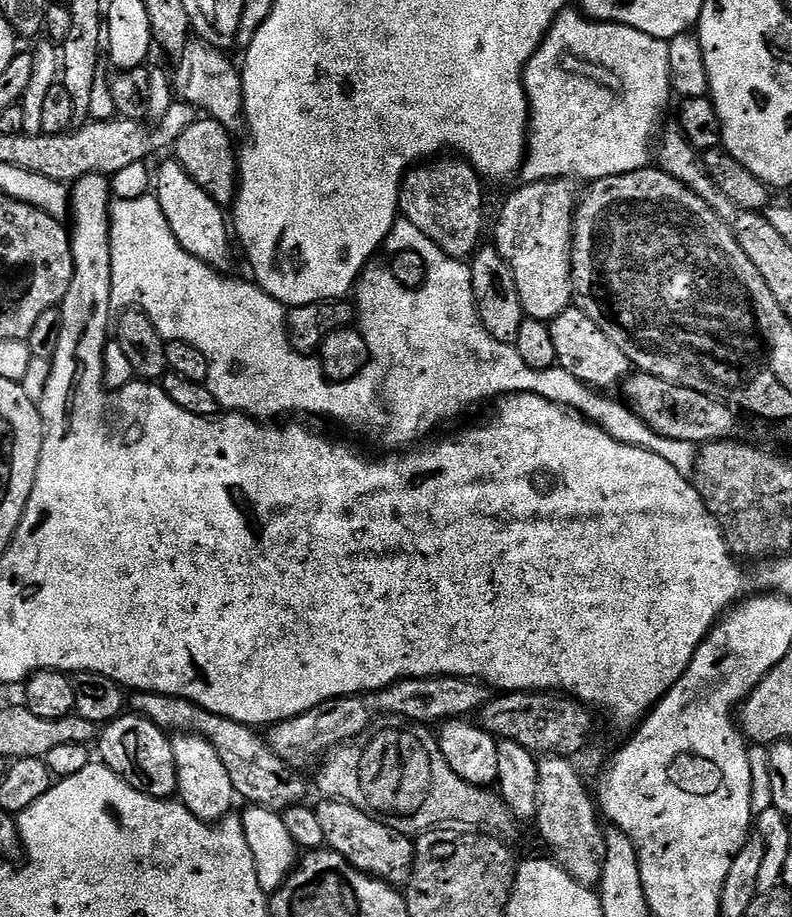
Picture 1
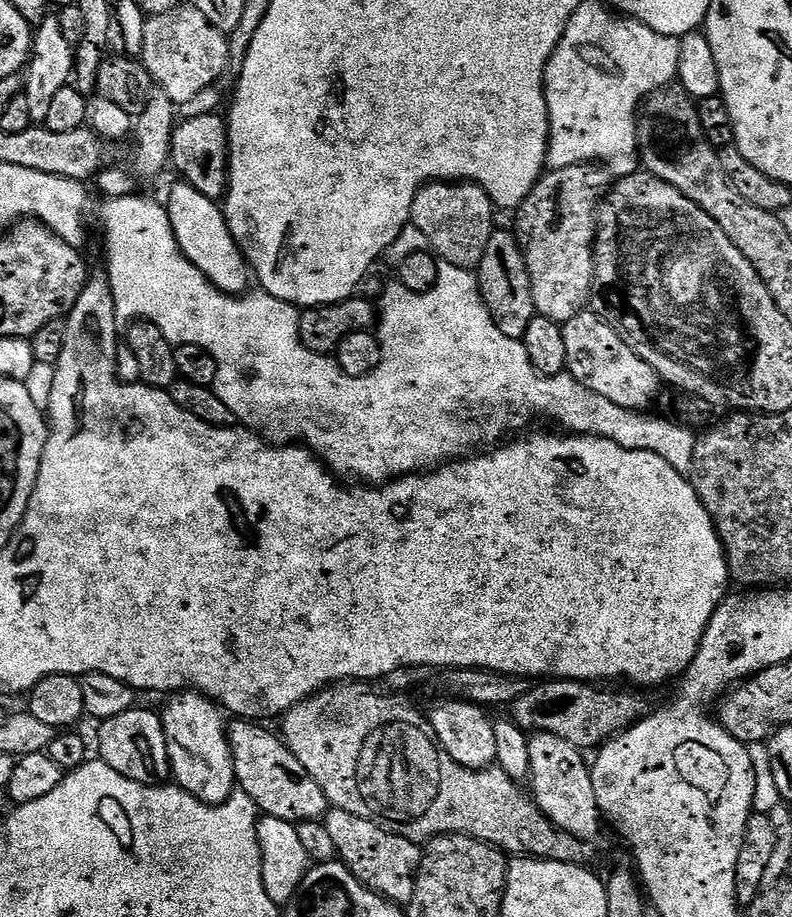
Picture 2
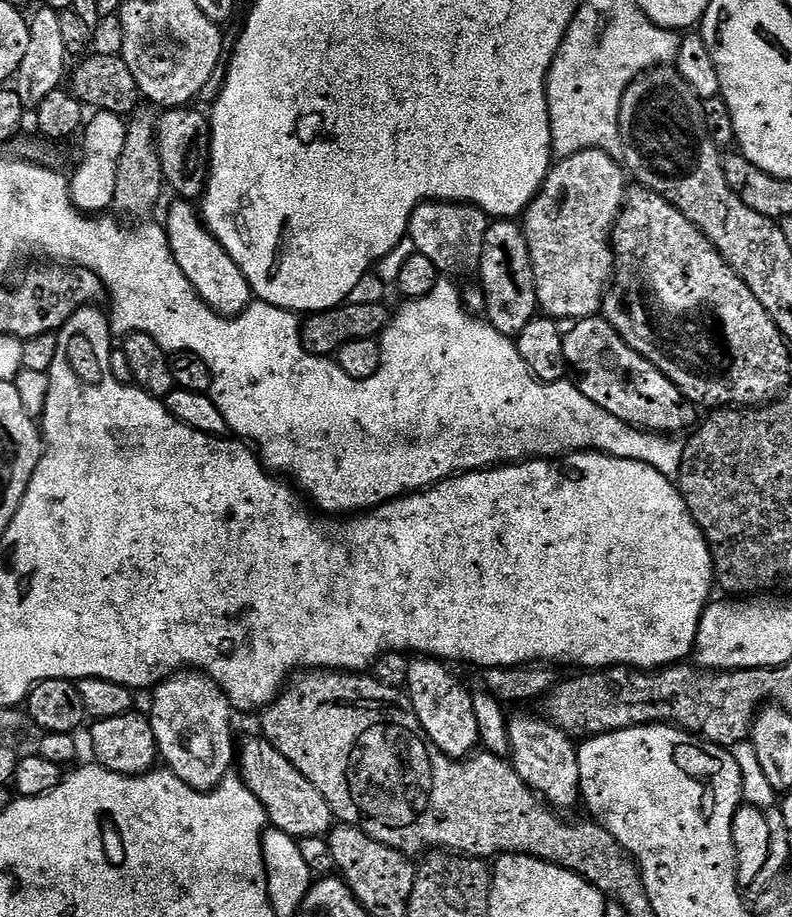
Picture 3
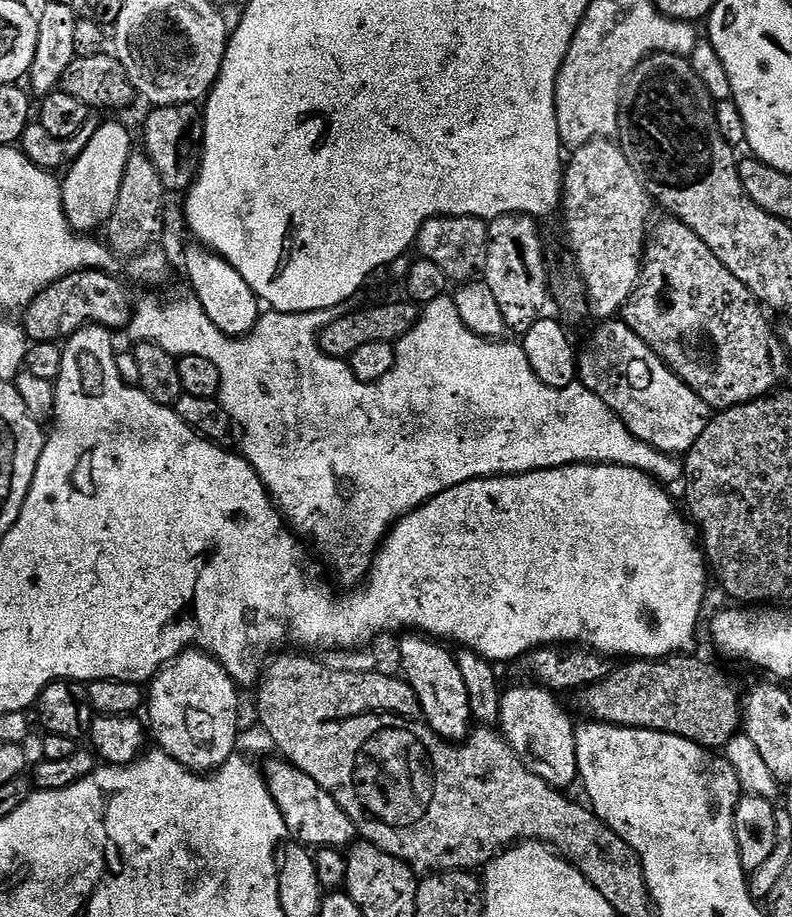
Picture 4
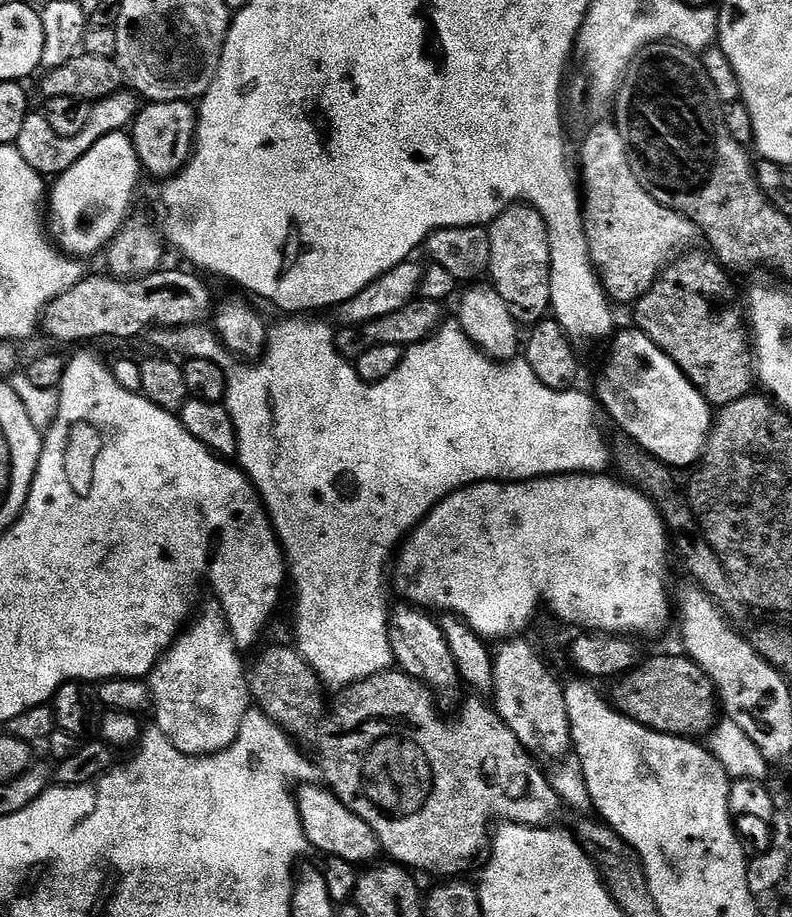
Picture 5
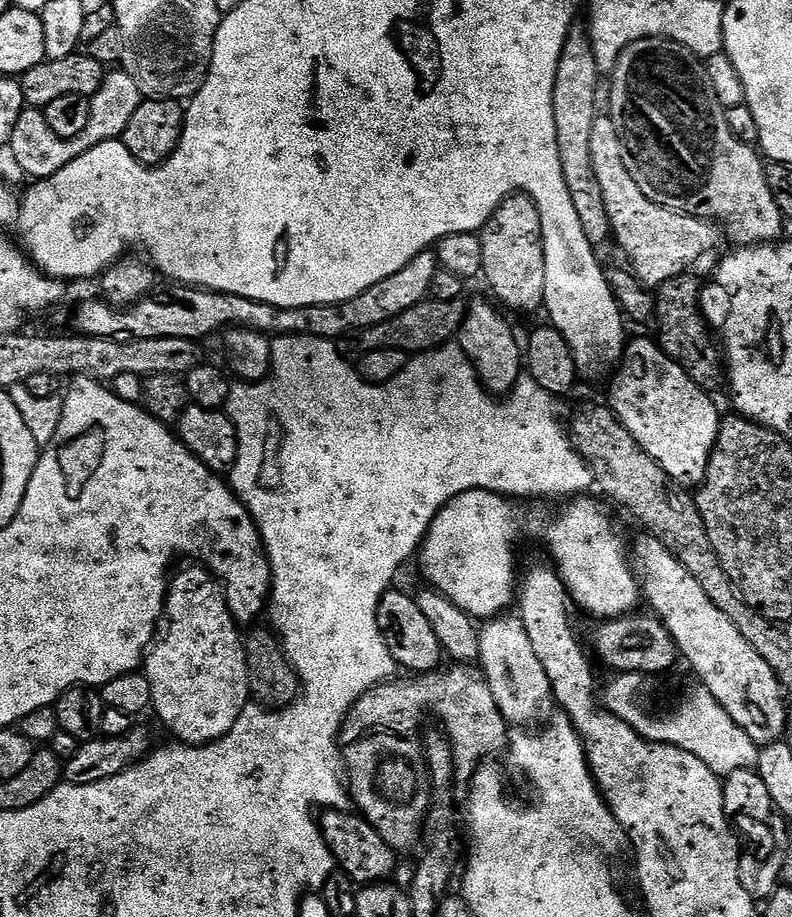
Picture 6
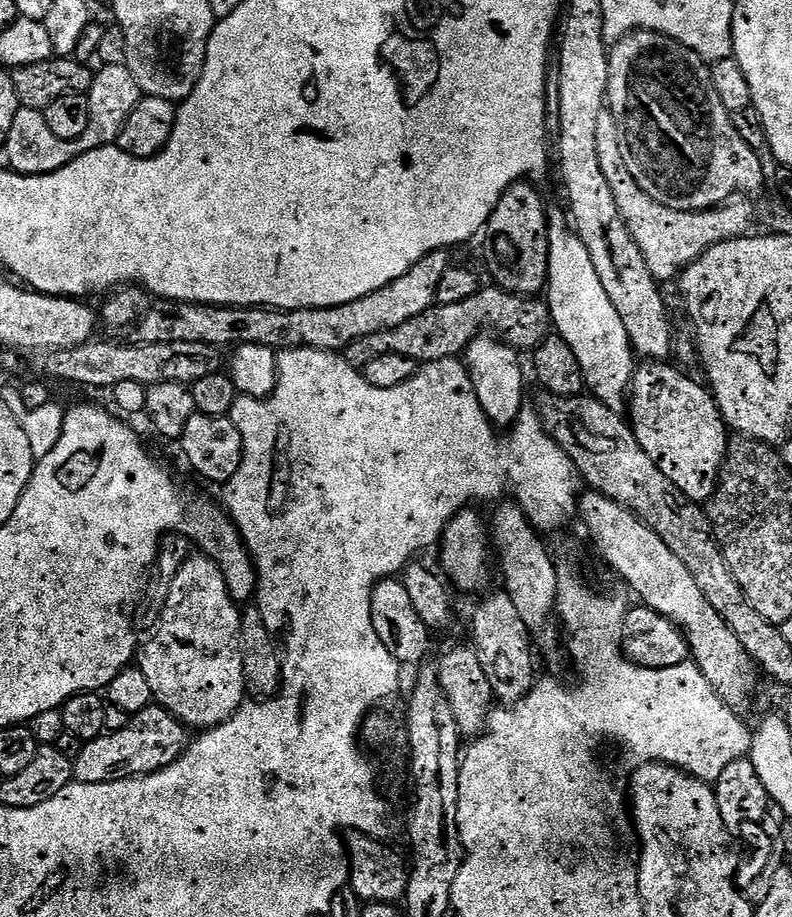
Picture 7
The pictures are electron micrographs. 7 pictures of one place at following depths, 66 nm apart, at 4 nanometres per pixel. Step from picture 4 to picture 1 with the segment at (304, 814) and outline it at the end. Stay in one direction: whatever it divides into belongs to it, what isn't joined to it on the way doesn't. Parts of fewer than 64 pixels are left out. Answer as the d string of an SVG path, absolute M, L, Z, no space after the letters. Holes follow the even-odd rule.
M132 692L130 708L137 716L145 716L159 728L169 734L192 734L204 737L218 750L218 758L222 758L222 766L230 774L230 782L234 782L234 790L241 801L257 808L283 810L293 808L305 799L304 780L299 771L291 764L278 758L274 750L270 750L267 739L260 736L255 727L239 724L225 716L197 708L180 696L163 696L157 692Z

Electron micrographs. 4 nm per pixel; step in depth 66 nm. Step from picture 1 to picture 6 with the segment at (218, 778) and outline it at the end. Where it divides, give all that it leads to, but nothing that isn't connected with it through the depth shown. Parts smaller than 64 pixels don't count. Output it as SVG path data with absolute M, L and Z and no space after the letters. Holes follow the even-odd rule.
M195 566L196 568L188 568L185 572L175 573L174 579L171 581L168 589L168 598L166 601L166 620L169 620L168 629L151 645L150 651L147 653L146 659L142 664L143 675L148 677L150 682L150 694L152 695L151 711L156 712L156 716L173 732L175 739L181 744L191 744L199 746L201 744L209 744L218 738L222 738L234 726L234 722L242 714L244 708L250 704L250 689L248 687L248 653L246 651L245 641L242 639L242 632L238 629L238 622L232 617L232 612L228 608L228 597L220 583L207 568L203 566Z

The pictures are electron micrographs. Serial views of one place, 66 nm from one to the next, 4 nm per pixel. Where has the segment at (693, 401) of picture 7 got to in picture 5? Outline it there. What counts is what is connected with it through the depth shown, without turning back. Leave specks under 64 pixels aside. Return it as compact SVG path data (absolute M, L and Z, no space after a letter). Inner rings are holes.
M629 326L625 332L619 332L611 337L607 345L608 357L605 358L604 369L596 380L595 395L603 411L605 408L612 415L613 422L624 431L621 433L649 456L673 470L691 469L699 464L700 454L708 441L714 419L713 405L709 404L705 396L686 378L686 374L682 374L676 363L643 330Z

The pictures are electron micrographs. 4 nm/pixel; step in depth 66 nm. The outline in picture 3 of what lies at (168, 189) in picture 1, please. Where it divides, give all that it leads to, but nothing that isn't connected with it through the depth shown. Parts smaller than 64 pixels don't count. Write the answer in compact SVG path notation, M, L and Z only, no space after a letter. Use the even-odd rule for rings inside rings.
M183 198L175 201L168 208L168 220L166 219L166 231L170 250L178 262L178 266L190 278L194 290L206 301L215 312L221 316L241 316L253 303L254 293L248 285L246 274L230 258L230 254L218 242L218 238L209 230L207 223L196 213L196 204Z

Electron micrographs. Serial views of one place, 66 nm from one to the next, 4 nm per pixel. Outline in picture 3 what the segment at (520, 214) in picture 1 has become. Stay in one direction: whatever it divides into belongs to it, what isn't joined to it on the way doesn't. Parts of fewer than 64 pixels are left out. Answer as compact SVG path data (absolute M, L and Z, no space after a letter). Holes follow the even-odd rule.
M600 148L582 150L553 163L544 187L522 213L536 270L538 308L545 317L575 322L601 311L600 299L614 257L614 229L630 195L628 180L625 165L613 153Z

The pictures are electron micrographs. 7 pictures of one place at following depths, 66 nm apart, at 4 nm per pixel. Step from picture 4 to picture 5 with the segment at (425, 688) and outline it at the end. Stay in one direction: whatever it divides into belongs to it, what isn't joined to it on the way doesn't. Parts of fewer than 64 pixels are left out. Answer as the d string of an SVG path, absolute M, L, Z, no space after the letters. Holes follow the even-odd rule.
M403 607L396 608L393 612L391 609L386 620L392 658L399 671L405 672L411 679L419 680L433 693L454 691L456 684L461 683L461 678L458 666L454 662L454 654L450 654L450 646L442 634L439 623L435 619L431 620L427 611Z

